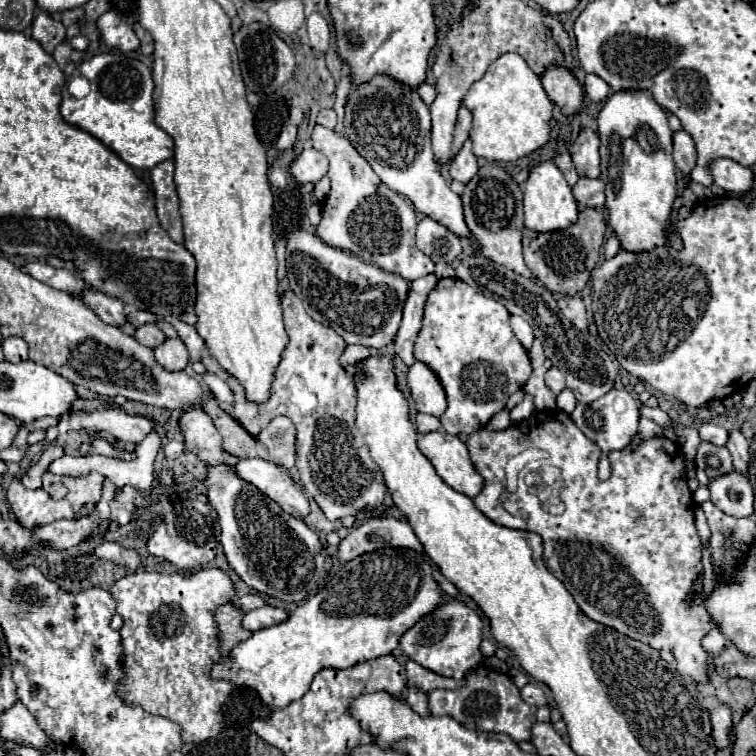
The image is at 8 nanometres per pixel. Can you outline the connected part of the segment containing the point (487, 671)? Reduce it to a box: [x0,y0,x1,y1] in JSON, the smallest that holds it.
[428,668,536,742]

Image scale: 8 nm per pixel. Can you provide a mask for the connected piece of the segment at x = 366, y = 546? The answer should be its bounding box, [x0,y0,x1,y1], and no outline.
[338,516,422,564]

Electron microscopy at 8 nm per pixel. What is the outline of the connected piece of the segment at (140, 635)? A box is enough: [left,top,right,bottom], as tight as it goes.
[110,568,236,742]

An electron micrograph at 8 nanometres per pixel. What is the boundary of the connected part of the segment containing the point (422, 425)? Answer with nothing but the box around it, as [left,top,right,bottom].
[416,414,442,434]

